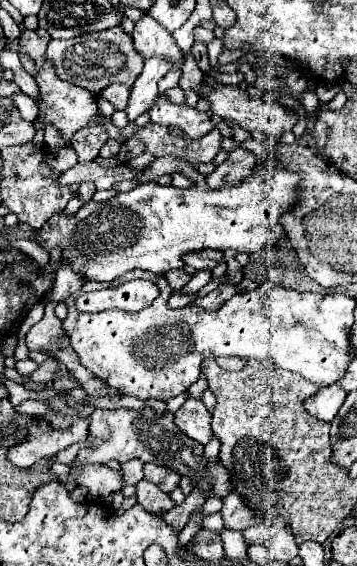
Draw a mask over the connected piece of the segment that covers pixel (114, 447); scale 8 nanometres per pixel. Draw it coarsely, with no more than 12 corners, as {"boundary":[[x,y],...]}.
{"boundary":[[94,410],[74,466],[132,458],[190,476],[208,496],[230,474],[174,414]]}

